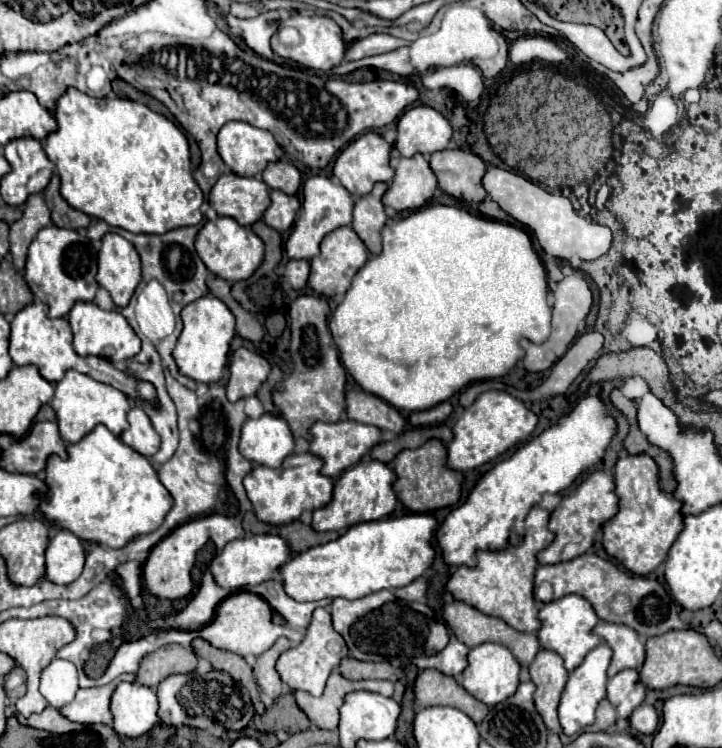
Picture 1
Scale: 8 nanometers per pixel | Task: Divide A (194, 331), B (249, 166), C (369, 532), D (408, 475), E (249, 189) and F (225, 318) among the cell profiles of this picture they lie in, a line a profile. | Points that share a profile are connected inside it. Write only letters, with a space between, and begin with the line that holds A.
A F
B
C
D
E

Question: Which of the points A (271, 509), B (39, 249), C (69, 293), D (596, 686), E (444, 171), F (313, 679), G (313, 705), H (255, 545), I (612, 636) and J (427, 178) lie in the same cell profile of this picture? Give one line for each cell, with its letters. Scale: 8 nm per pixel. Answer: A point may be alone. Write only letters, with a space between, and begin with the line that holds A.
A
B C
D
E
F
G
H
I
J

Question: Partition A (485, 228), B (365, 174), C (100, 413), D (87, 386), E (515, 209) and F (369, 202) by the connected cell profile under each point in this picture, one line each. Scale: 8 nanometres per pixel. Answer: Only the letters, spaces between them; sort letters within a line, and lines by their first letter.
A
B
C D
E
F

